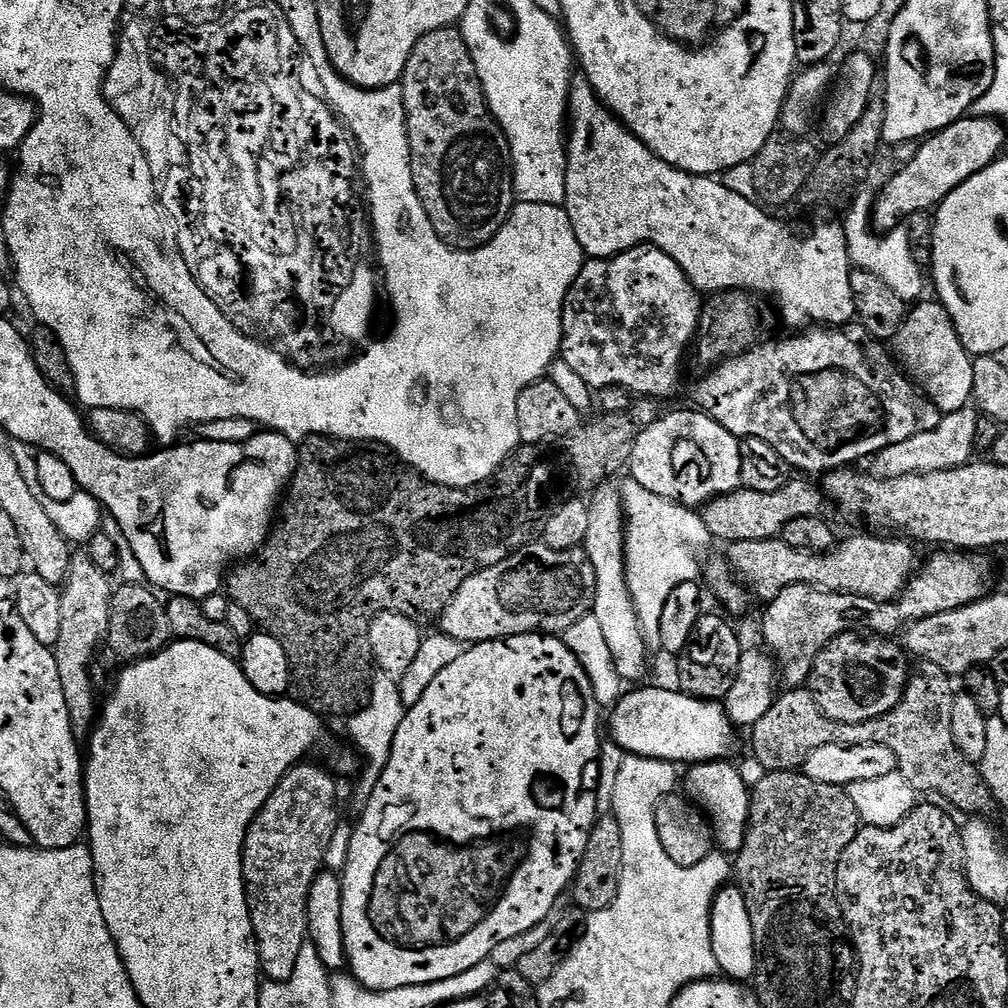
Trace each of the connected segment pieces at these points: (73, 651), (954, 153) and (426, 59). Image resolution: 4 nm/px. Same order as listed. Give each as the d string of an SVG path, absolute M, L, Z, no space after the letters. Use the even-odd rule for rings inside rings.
M76 554L70 562L68 578L62 585L60 601L62 634L58 634L54 655L58 662L58 676L70 715L72 733L78 742L82 742L91 735L98 714L98 700L96 704L92 680L86 666L91 662L96 647L100 643L103 645L108 635L108 611L114 603L114 584L108 581L107 574L90 557Z
M965 118L925 139L914 160L887 181L875 199L873 227L882 234L895 231L910 214L939 207L959 184L993 164L1004 148L1005 125L995 118Z
M449 26L430 30L430 34L423 36L414 46L414 50L410 50L410 62L406 62L406 70L400 78L399 86L402 90L404 109L406 110L406 130L410 142L410 170L414 174L414 190L418 190L418 198L430 218L430 226L434 226L434 230L443 244L448 244L459 252L469 252L475 248L486 246L498 234L500 227L507 222L514 207L512 151L508 145L506 134L500 129L499 122L496 121L494 114L488 108L486 94L482 90L482 82L476 73L476 63L466 46L463 31L459 27Z

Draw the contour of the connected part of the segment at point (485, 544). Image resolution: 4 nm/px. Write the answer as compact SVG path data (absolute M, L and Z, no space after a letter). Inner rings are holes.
M652 398L633 399L632 405L620 414L600 414L589 422L581 423L578 434L557 436L543 440L541 444L521 443L516 451L510 453L502 462L502 466L493 476L478 481L470 488L451 488L439 484L433 480L427 480L424 475L404 463L391 448L384 444L373 444L370 440L341 440L334 436L309 435L299 445L296 454L296 472L292 476L292 482L286 489L286 495L278 508L272 530L268 534L268 540L264 547L254 556L247 557L243 562L237 563L226 576L226 595L231 603L242 606L246 614L250 614L253 625L257 629L269 632L278 642L282 642L282 650L286 650L286 658L290 662L290 674L292 686L291 699L297 704L304 704L310 711L321 717L343 716L356 712L365 703L369 695L370 681L374 676L374 661L372 651L368 645L368 624L379 612L401 612L403 616L421 618L420 616L439 617L446 605L452 601L452 595L460 589L462 582L470 578L483 568L494 566L502 562L510 554L514 554L519 548L533 543L543 533L546 522L551 518L552 511L565 498L575 497L584 491L591 494L597 488L601 488L615 472L620 472L629 467L634 450L634 442L654 422L660 419L662 408Z

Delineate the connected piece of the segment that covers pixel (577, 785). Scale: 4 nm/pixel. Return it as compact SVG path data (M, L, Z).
M528 632L525 636L508 636L505 640L487 640L481 644L471 645L462 655L430 686L426 686L426 694L418 698L418 702L412 708L405 711L401 726L394 737L394 746L390 750L390 762L386 762L386 770L378 778L378 786L374 786L374 794L366 802L366 806L359 813L360 821L356 824L356 829L351 829L348 837L348 861L342 873L344 889L342 890L342 934L346 942L346 954L348 955L347 967L351 975L355 976L356 981L364 988L371 989L372 992L385 992L386 990L398 990L406 986L422 986L423 984L433 984L442 982L446 978L454 978L474 966L485 963L491 957L494 946L498 942L506 942L506 938L518 938L518 934L526 934L534 926L545 923L553 915L552 907L560 900L560 895L569 891L570 885L576 879L576 867L580 865L582 854L586 854L586 842L590 842L590 830L594 826L597 818L596 810L596 782L598 776L597 761L600 758L600 724L602 728L601 709L598 707L594 698L594 690L590 686L590 678L586 678L586 670L582 670L582 662L574 658L574 654L564 645L563 639L556 634L541 634L538 632Z

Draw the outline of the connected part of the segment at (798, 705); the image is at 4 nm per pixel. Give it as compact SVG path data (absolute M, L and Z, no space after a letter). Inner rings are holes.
M920 660L917 665L917 668L916 665L914 668L916 692L912 692L913 690L905 691L904 699L894 706L892 712L887 712L884 716L867 720L861 724L843 724L831 720L820 709L818 702L812 697L811 691L807 687L801 686L784 690L781 696L779 693L773 699L770 710L766 710L766 714L762 714L762 718L758 718L758 722L751 725L751 755L756 756L758 762L762 762L765 772L790 772L799 769L805 758L818 746L830 746L831 744L877 744L878 746L886 746L886 750L890 750L896 755L898 771L904 775L906 782L910 782L910 786L914 786L914 790L918 794L937 792L945 800L945 802L943 801L945 805L953 804L960 812L988 814L984 812L994 808L991 788L985 782L979 767L970 763L962 754L962 750L958 750L958 746L954 746L954 734L950 731L950 706L954 695L954 689L952 689L953 677L942 671L938 666L934 666L934 662Z

